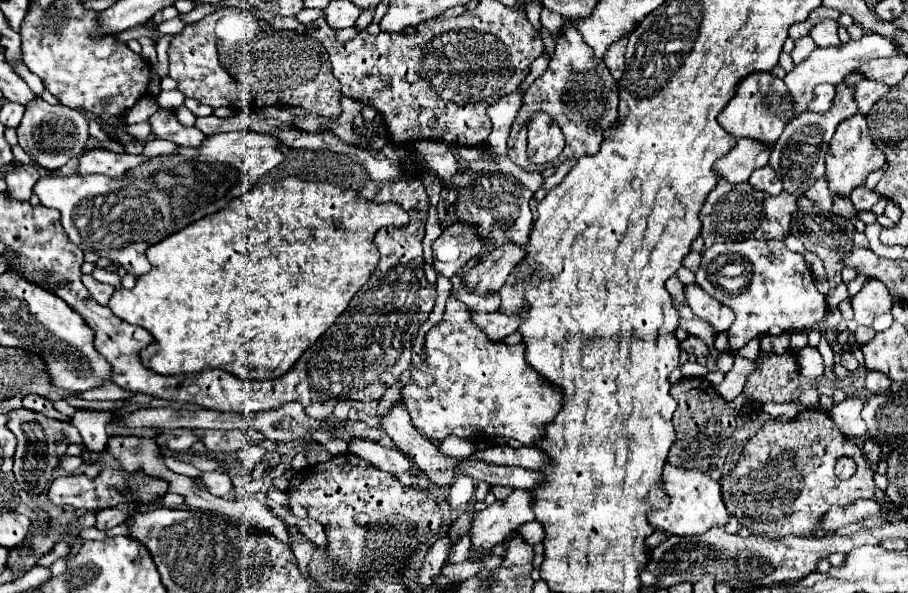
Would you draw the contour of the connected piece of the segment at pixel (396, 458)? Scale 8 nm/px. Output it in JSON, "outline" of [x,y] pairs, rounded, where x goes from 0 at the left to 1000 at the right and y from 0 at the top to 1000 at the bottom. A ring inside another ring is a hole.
{"outline":[[[389,737],[384,744],[384,761],[398,774],[404,774],[409,784],[413,784],[420,794],[426,794],[435,804],[442,798],[450,798],[453,784],[455,784],[453,774],[446,771],[446,764],[442,764],[439,757],[424,754],[424,750],[417,750],[413,744],[398,740],[398,737]]]}

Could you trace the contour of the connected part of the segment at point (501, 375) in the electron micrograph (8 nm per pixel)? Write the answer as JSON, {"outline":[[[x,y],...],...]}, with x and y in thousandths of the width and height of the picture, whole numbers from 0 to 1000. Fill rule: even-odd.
{"outline":[[[497,497],[492,504],[492,524],[488,541],[470,562],[468,602],[472,616],[468,622],[455,622],[455,646],[446,649],[442,669],[453,700],[453,713],[470,740],[481,744],[488,744],[492,734],[523,744],[530,740],[532,730],[534,737],[565,737],[574,744],[574,750],[589,750],[589,744],[596,744],[600,737],[600,720],[611,707],[616,686],[620,683],[620,663],[616,649],[598,639],[580,612],[576,578],[543,582],[541,575],[536,575],[536,568],[532,568],[532,558],[525,555],[525,548],[519,545],[517,535],[517,521],[501,497]]]}

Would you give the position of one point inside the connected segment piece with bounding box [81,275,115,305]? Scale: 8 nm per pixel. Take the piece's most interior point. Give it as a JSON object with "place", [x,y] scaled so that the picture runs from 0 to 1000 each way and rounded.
{"place":[111,492]}

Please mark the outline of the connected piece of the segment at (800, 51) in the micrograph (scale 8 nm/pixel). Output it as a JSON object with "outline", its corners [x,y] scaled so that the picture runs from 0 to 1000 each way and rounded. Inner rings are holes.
{"outline":[[[889,59],[889,62],[878,66],[878,69],[876,69],[876,83],[873,83],[873,89],[871,89],[871,96],[873,96],[876,110],[884,106],[884,103],[891,96],[891,89],[893,89],[898,79],[900,79],[900,76],[898,76],[898,69],[895,69],[891,59]]]}

